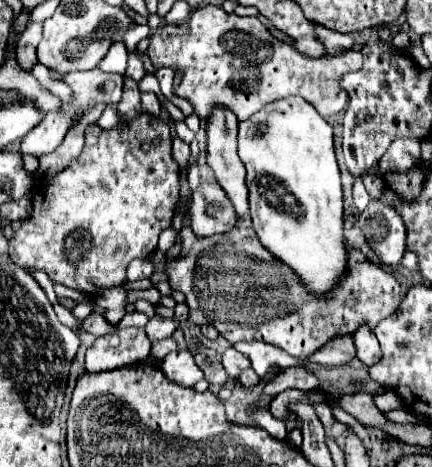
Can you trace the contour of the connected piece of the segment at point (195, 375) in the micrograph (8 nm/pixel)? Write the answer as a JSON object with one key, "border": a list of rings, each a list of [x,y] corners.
{"border":[[[188,350],[173,351],[161,363],[161,370],[168,380],[184,387],[192,387],[204,378]]]}

